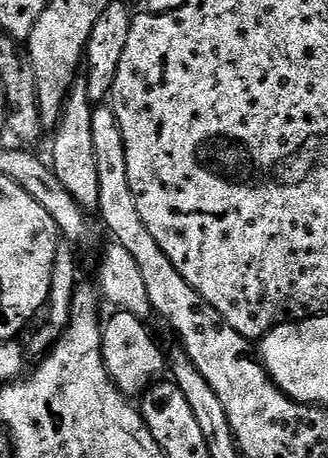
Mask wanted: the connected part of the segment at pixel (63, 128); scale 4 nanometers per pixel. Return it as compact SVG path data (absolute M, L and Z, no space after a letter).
M75 81L70 87L70 94L66 103L62 105L62 116L58 119L53 131L54 143L50 146L49 165L55 176L68 188L70 195L87 212L97 211L100 200L100 176L96 169L96 147L92 140L92 116L96 109L95 103L90 101L85 81Z

